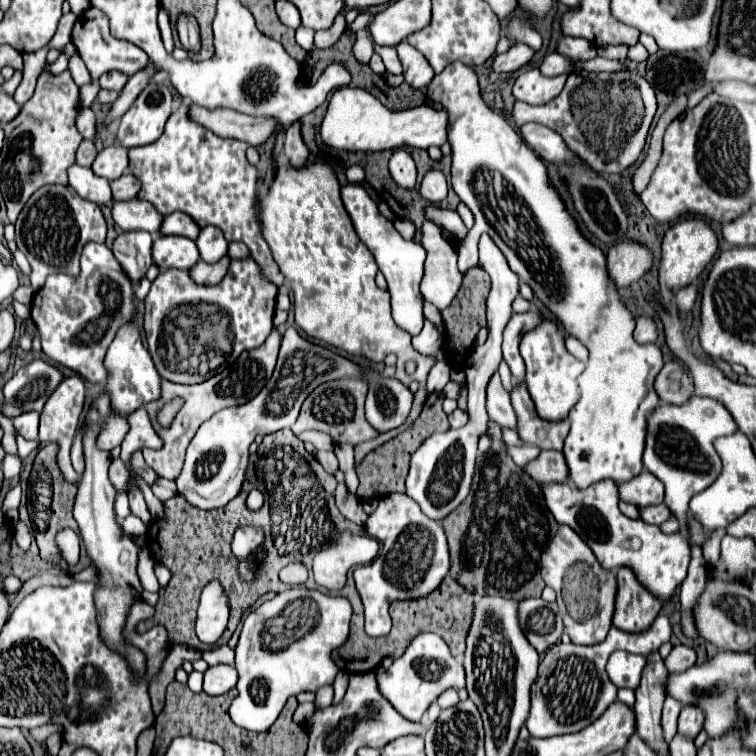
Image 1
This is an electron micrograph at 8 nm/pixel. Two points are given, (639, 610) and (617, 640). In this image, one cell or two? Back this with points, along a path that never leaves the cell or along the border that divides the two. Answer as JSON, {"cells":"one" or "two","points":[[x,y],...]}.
{"cells":"two","points":[[613,625],[622,632],[641,634],[644,633],[648,628],[651,628],[652,624],[654,623],[654,620],[656,620],[656,618],[662,613]]}

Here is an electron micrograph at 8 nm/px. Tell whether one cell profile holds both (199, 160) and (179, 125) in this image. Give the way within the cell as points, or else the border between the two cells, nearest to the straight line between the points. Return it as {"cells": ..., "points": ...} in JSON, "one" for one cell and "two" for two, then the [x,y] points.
{"cells":"one","points":[[194,147]]}

